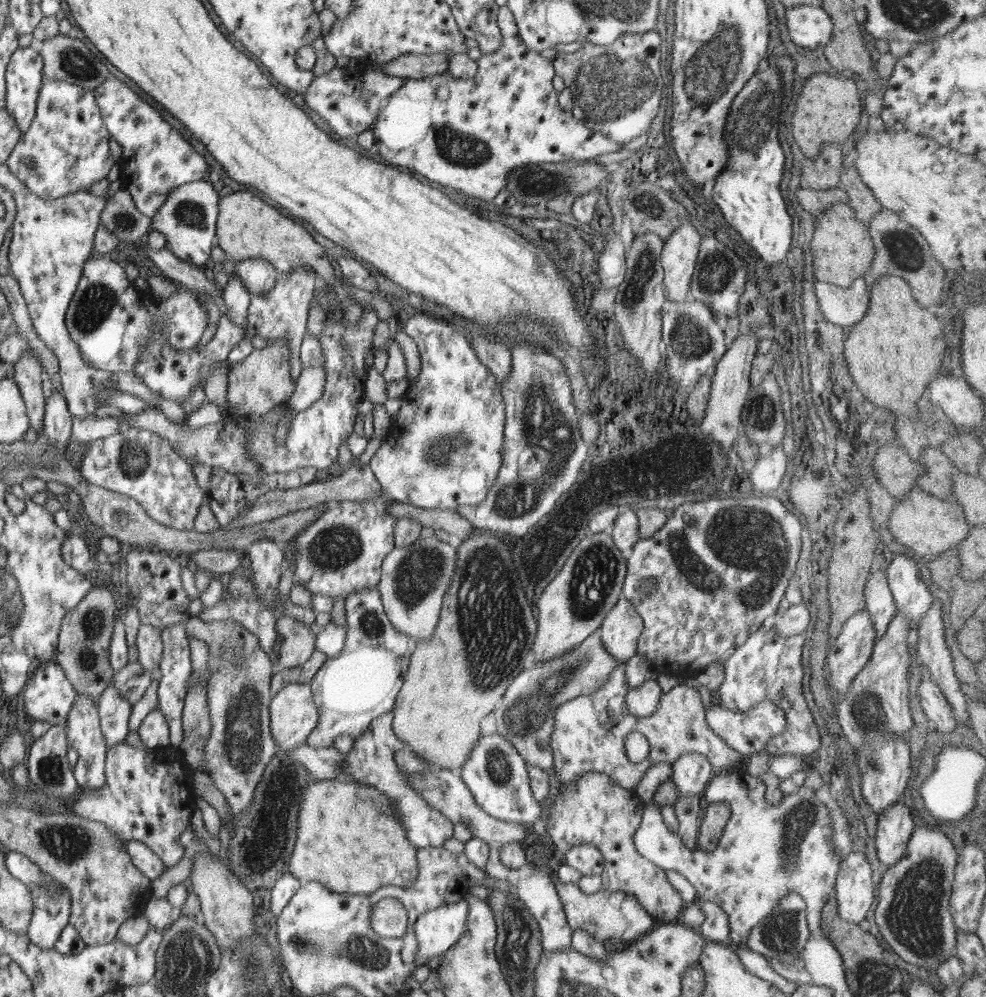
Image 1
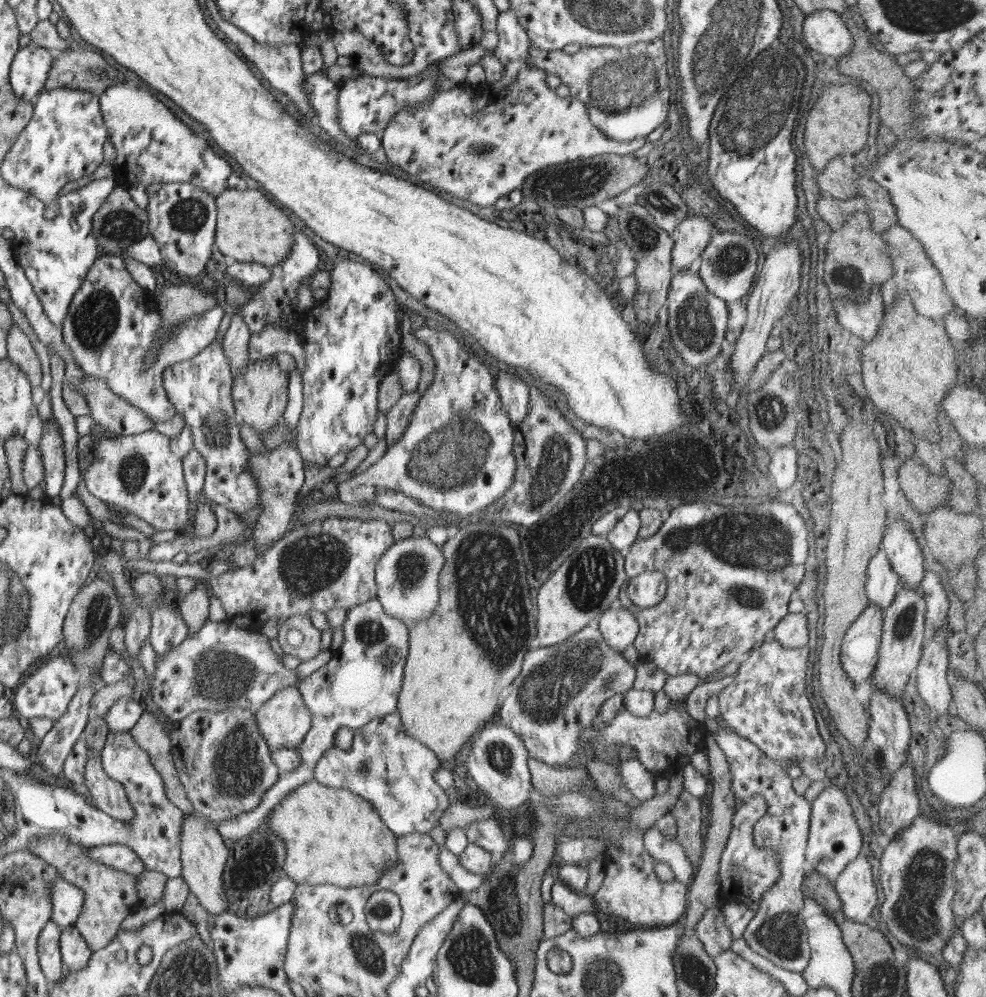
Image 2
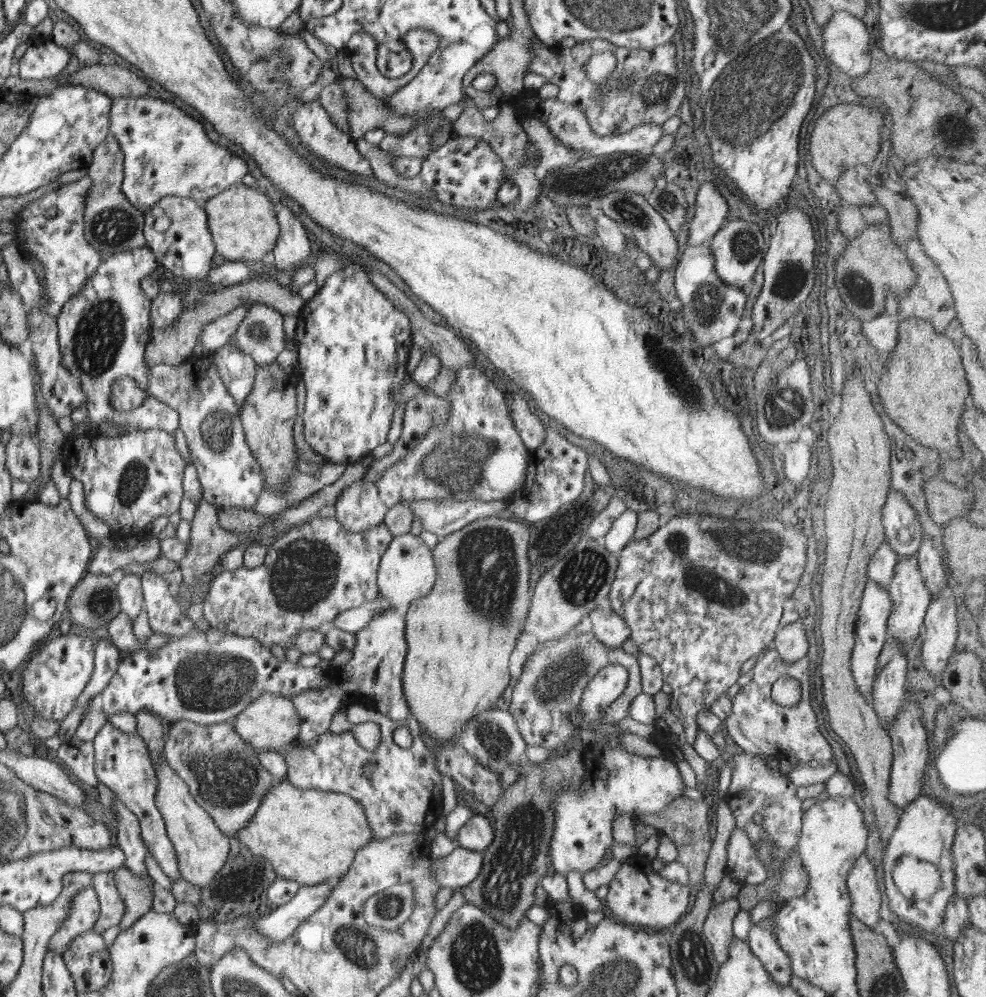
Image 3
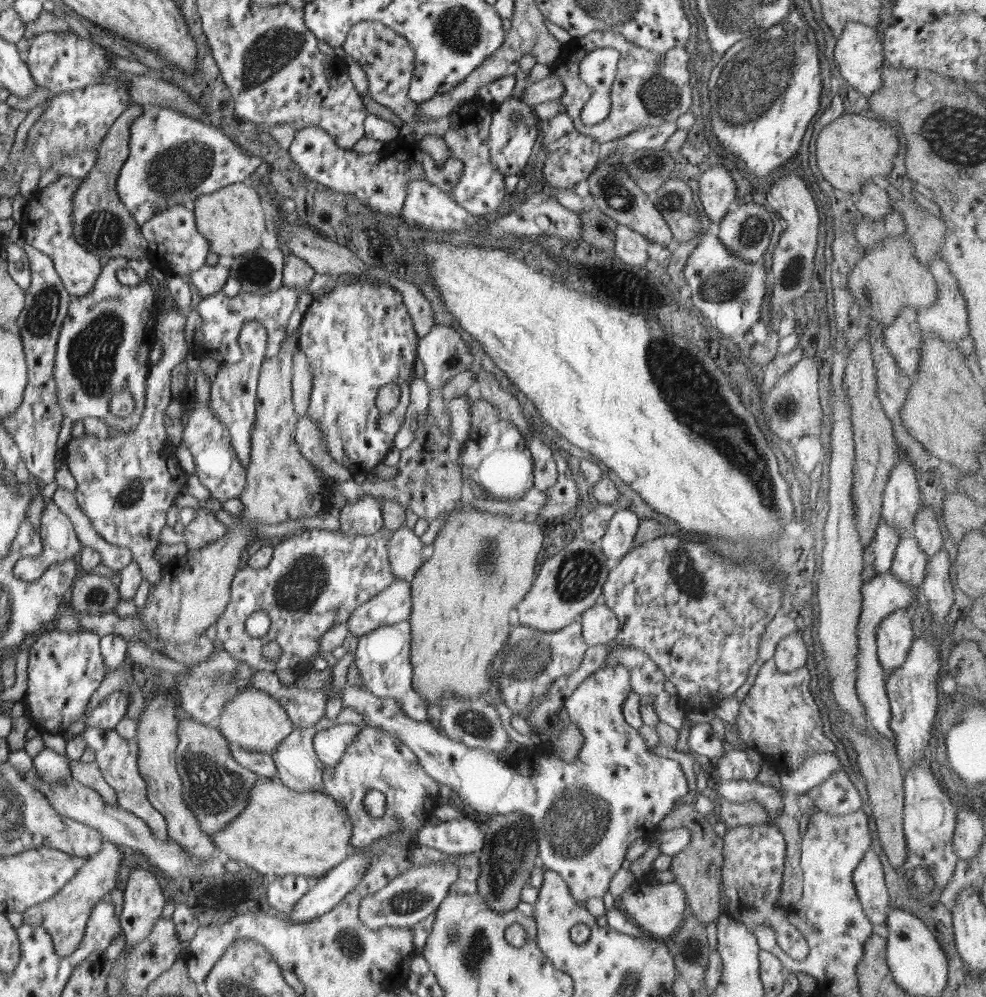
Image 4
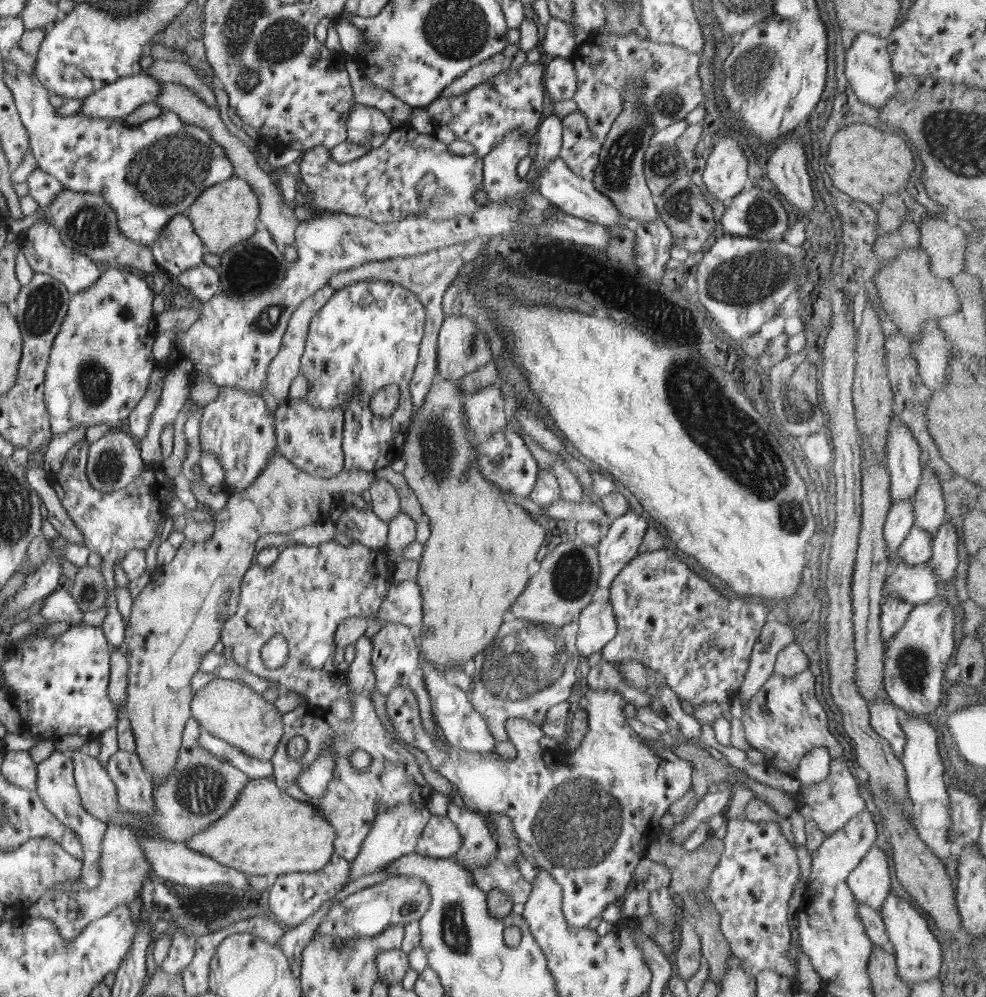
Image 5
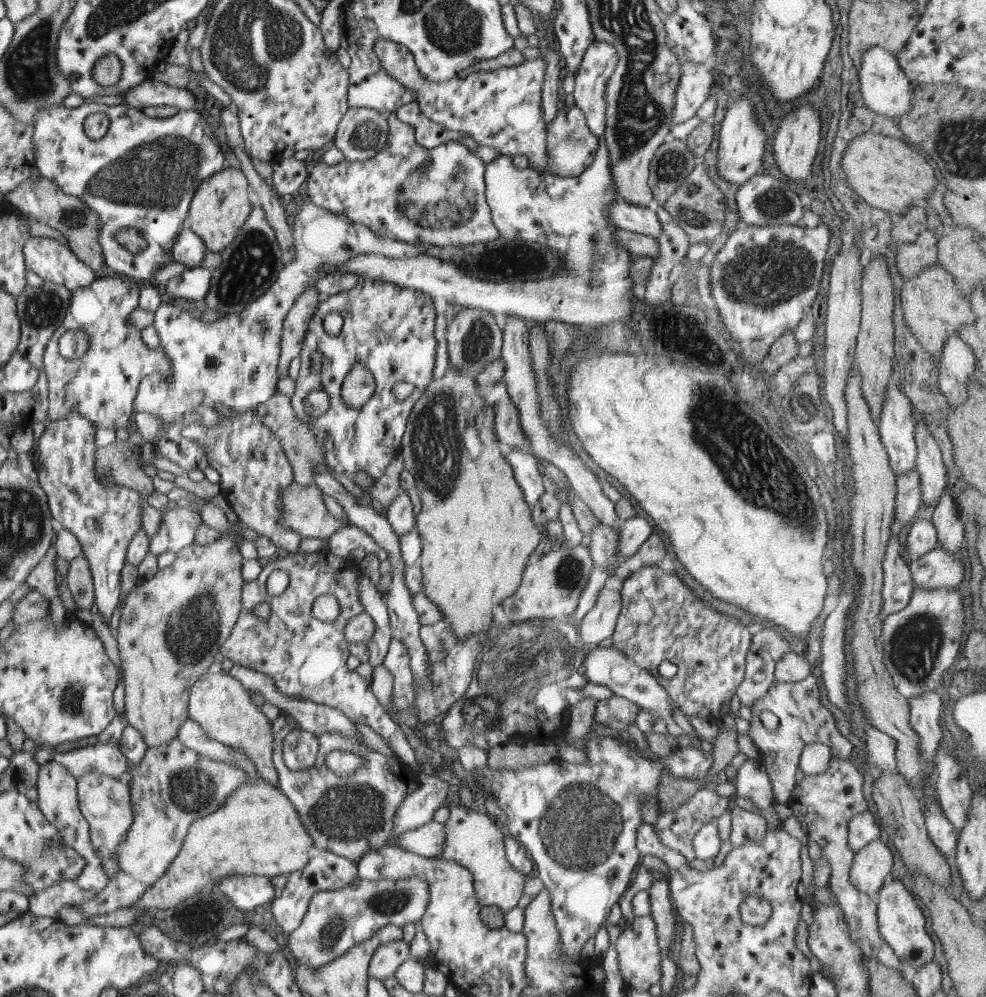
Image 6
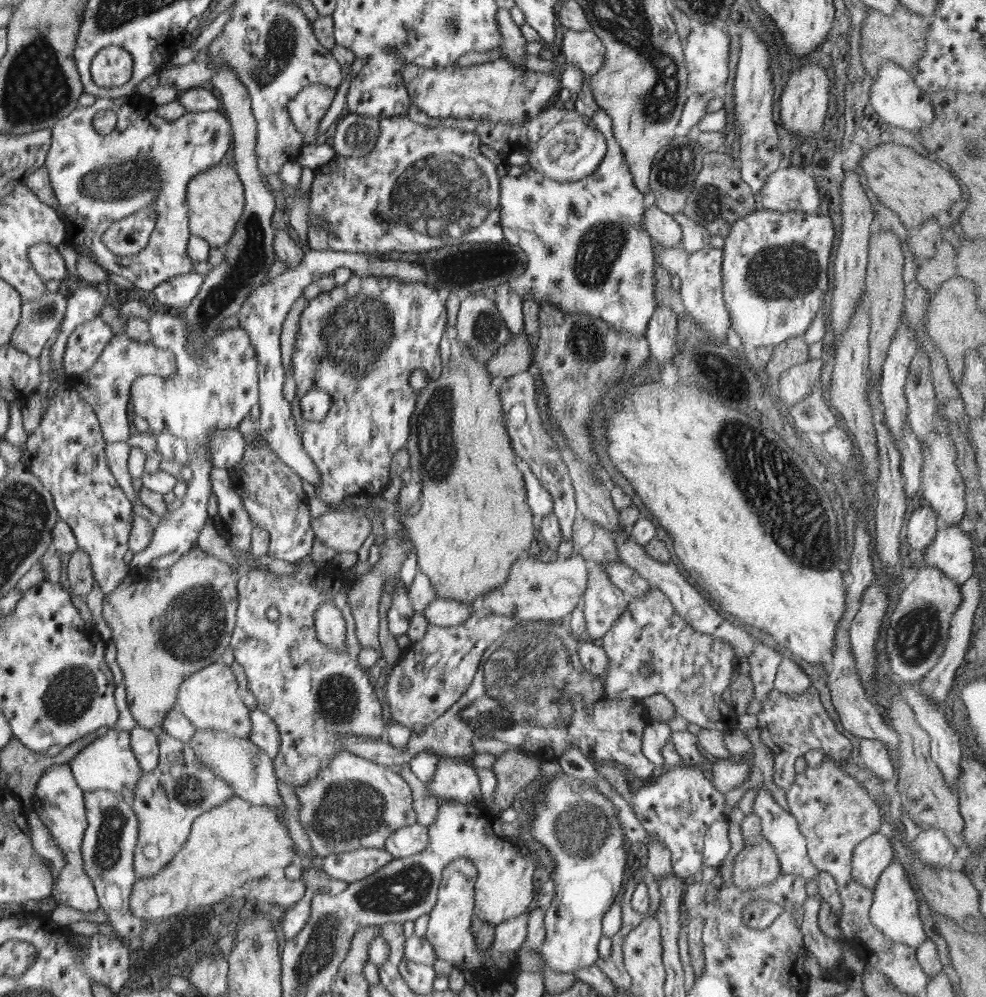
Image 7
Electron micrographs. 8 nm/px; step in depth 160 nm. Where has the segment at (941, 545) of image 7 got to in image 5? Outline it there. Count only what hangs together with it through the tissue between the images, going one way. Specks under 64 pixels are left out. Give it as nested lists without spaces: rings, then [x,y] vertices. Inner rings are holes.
[[[900,563],[894,574],[885,580],[884,595],[898,595],[913,607],[939,598],[936,571],[926,563],[910,566]]]

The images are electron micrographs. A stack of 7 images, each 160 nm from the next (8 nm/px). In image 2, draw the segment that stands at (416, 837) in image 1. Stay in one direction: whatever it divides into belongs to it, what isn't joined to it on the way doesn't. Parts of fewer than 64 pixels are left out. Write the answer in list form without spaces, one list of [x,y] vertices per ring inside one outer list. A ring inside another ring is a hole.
[[[397,713],[386,714],[358,728],[349,749],[333,746],[324,751],[313,778],[324,786],[346,789],[368,800],[396,837],[408,833],[428,835],[440,825],[438,819],[450,805],[449,796],[434,781],[434,772],[442,762],[436,753],[408,736],[400,720]]]

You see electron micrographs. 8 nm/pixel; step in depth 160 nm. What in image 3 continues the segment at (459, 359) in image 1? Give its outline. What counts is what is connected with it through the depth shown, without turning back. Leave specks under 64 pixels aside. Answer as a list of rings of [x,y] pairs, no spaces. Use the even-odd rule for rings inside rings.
[[[476,366],[474,368],[459,368],[459,370],[454,371],[457,372],[456,384],[448,393],[448,396],[445,397],[451,406],[449,420],[447,420],[445,424],[435,424],[435,426],[425,434],[425,437],[421,438],[421,441],[417,442],[417,445],[410,449],[406,456],[403,456],[398,460],[396,465],[384,471],[384,475],[381,475],[381,477],[375,480],[375,482],[365,482],[365,480],[361,479],[348,485],[348,488],[341,490],[342,494],[339,494],[339,497],[337,498],[335,511],[338,522],[340,522],[344,528],[351,530],[352,532],[362,532],[374,526],[378,526],[385,520],[385,514],[388,512],[388,509],[400,502],[404,503],[405,501],[412,501],[415,499],[464,499],[466,497],[472,499],[477,498],[484,502],[490,502],[491,500],[508,500],[524,485],[528,470],[530,451],[525,447],[521,436],[518,434],[518,431],[514,426],[508,408],[506,407],[506,401],[504,401],[504,394],[496,388],[494,383],[492,383],[492,380],[488,378],[488,375],[480,371],[480,369],[477,369]]]

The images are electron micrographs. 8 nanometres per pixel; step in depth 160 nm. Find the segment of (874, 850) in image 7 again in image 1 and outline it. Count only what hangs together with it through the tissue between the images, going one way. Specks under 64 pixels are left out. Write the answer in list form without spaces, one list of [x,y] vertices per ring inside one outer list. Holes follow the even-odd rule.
[[[860,851],[851,852],[842,860],[837,873],[834,895],[838,914],[849,923],[859,923],[874,904],[872,869],[866,855]]]

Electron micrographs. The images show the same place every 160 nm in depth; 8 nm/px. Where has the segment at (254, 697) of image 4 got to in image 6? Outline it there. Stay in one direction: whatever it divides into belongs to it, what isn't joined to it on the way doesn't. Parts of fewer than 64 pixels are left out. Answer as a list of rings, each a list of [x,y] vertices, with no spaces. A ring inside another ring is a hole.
[[[218,668],[209,674],[204,674],[191,690],[188,715],[198,723],[210,739],[234,750],[244,751],[254,761],[261,777],[272,786],[279,788],[278,773],[272,763],[274,749],[272,724],[236,678],[232,678]]]

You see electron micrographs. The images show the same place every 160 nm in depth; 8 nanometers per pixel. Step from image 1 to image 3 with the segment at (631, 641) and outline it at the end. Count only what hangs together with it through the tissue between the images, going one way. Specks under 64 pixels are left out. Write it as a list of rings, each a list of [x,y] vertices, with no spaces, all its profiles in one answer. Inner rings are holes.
[[[607,604],[592,610],[589,618],[594,636],[608,647],[622,646],[630,636],[627,622]]]

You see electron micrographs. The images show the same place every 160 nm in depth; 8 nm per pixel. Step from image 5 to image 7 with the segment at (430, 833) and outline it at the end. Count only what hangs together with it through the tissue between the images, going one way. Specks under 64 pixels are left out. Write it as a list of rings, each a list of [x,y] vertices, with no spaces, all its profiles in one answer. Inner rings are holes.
[[[417,822],[410,826],[403,826],[395,830],[386,840],[383,846],[394,859],[416,854],[426,848],[429,841],[427,826]]]

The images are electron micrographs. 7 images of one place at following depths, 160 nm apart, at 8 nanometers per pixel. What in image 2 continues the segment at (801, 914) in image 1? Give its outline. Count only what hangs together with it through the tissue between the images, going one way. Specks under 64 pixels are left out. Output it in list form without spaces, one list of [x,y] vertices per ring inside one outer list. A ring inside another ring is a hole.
[[[718,726],[717,734],[714,736],[716,744],[730,765],[736,806],[748,801],[753,794],[759,794],[766,800],[766,814],[754,825],[755,845],[777,848],[780,852],[779,879],[776,879],[775,885],[763,894],[759,909],[747,924],[743,937],[752,951],[776,966],[792,972],[802,972],[811,958],[808,946],[809,933],[801,915],[805,898],[801,891],[801,884],[808,870],[805,850],[812,805],[810,806],[810,802],[803,795],[796,794],[793,778],[788,776],[781,761],[770,758],[756,745],[752,745],[748,739],[734,733],[728,726]]]

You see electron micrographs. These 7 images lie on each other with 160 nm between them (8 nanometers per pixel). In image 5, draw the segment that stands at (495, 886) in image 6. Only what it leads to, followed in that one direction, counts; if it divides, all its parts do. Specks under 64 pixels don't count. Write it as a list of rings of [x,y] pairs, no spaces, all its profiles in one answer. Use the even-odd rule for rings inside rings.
[[[450,802],[447,816],[458,827],[463,839],[456,859],[464,859],[472,865],[486,863],[486,859],[496,859],[497,837],[488,829],[488,824],[480,813]]]

